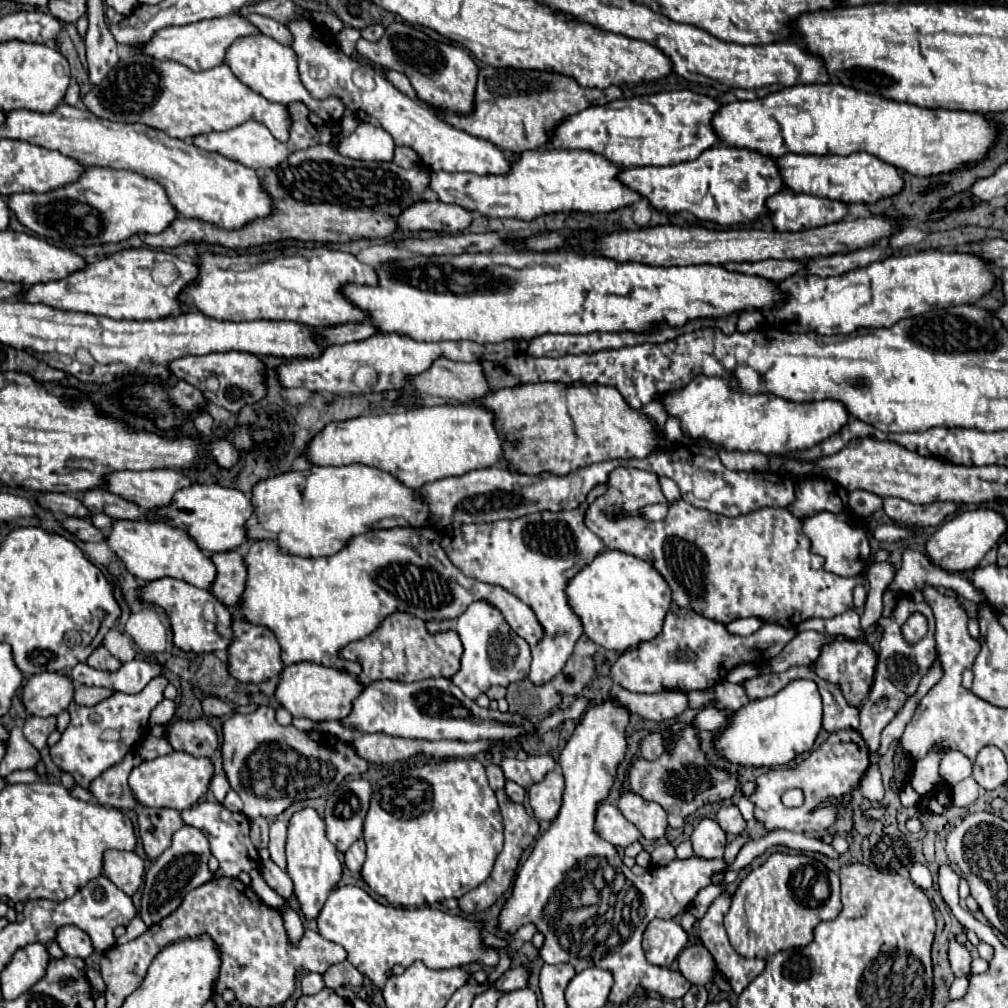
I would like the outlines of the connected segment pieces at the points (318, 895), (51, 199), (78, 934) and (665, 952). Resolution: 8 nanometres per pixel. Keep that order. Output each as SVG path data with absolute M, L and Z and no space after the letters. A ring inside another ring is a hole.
M306 808L296 812L288 824L288 842L286 842L286 858L288 858L288 876L294 882L294 896L300 904L302 916L306 920L318 918L326 898L338 886L342 878L342 864L336 856L334 844L326 838L324 820L316 814L316 810Z
M86 168L78 182L68 184L66 188L58 188L46 194L14 194L10 196L8 206L14 210L18 220L36 232L42 238L48 238L56 244L64 244L66 248L72 246L100 246L100 244L116 244L128 240L136 234L160 234L164 232L176 218L178 212L170 204L166 190L152 178L146 178L136 172L128 170L112 170L112 168Z
M62 926L62 928L58 928L56 942L60 944L64 954L78 956L82 960L88 958L94 952L90 936L84 930L80 930L78 926Z
M652 920L644 932L646 958L662 968L670 968L688 944L686 930L674 920Z

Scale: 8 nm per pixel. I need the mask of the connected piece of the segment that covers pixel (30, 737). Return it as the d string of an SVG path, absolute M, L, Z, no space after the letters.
M28 716L22 730L24 730L26 740L34 748L42 750L46 746L46 738L50 736L50 732L56 730L56 716L46 716L46 718L42 718L42 716Z

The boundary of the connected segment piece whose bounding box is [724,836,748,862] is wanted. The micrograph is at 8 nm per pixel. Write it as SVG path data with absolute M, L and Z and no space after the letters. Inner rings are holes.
M740 836L740 838L734 838L728 846L726 846L726 854L724 854L724 860L726 862L732 862L736 858L736 854L740 851L740 848L744 846L744 842L748 842L748 836Z

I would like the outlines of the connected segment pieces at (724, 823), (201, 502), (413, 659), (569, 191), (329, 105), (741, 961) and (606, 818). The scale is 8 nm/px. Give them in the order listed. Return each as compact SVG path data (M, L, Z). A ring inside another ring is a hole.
M726 804L718 810L716 814L716 822L720 824L720 828L726 832L726 834L742 834L746 830L746 822L740 814L740 810L734 806L734 804Z
M192 484L188 488L182 488L174 494L174 502L168 508L160 508L156 512L148 512L148 520L156 514L158 518L164 518L170 526L182 528L198 540L198 546L206 554L216 552L230 552L240 548L244 542L250 540L246 522L252 516L254 506L250 496L236 488L224 488L218 484Z
M398 612L398 616L390 616L390 620L382 622L382 628L374 630L370 636L348 644L340 656L346 660L354 660L362 664L362 674L358 680L362 684L370 684L374 680L400 680L400 682L416 682L424 678L450 678L460 664L462 642L456 632L428 634L422 620L414 620L414 616L406 616Z
M534 150L534 152L524 152L520 154L518 160L514 160L514 168L510 172L510 176L478 176L478 174L470 174L470 172L458 172L458 174L450 174L450 172L432 172L432 182L430 188L438 194L438 198L442 202L448 204L458 204L462 208L468 208L472 212L490 216L490 218L518 218L518 220L536 220L538 216L544 214L554 214L554 212L600 212L600 214L608 214L620 208L626 208L634 202L644 200L638 192L630 190L628 186L624 186L618 180L618 174L622 172L622 168L610 160L606 160L606 156L598 156L596 152L582 152L582 150Z
M260 34L260 36L248 36L242 40L236 40L228 52L226 52L226 64L232 68L234 76L246 84L248 88L252 88L254 92L262 94L266 100L270 102L278 102L278 104L290 104L290 102L304 102L310 110L318 112L318 116L322 120L326 120L328 124L338 124L340 118L344 116L344 102L336 96L318 100L312 98L310 92L306 90L306 86L300 80L298 74L298 56L290 46L278 44L276 40Z
M720 894L720 896L714 900L714 904L708 908L708 912L704 914L704 918L698 922L698 930L700 930L702 944L706 946L706 950L712 954L712 958L714 958L714 962L716 962L718 974L724 976L724 978L730 982L730 986L732 986L732 990L734 990L736 994L742 994L744 988L764 970L766 960L762 960L762 958L744 958L744 956L740 956L740 954L730 946L728 934L726 934L726 930L724 930L724 916L726 916L726 912L730 910L730 904L732 904L732 894Z
M602 802L596 812L596 832L616 848L626 848L640 838L640 832L630 824L622 812L608 802Z

